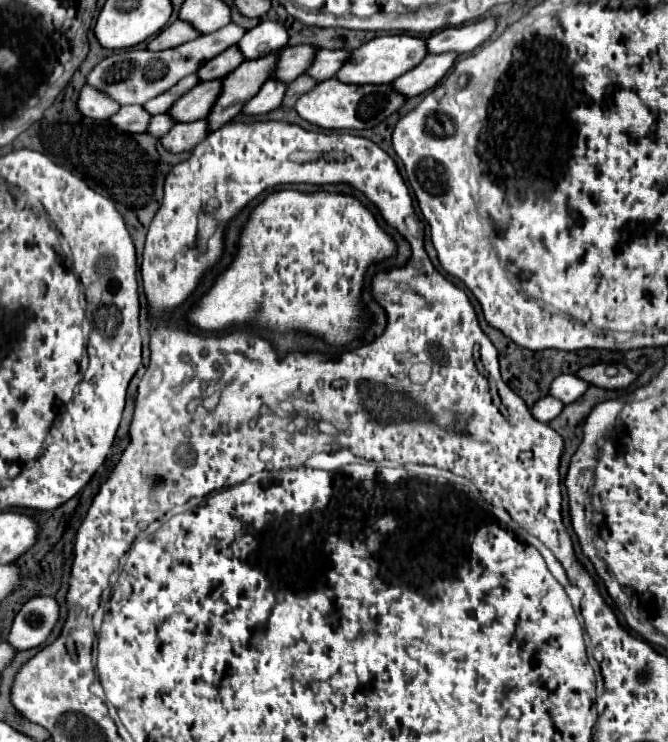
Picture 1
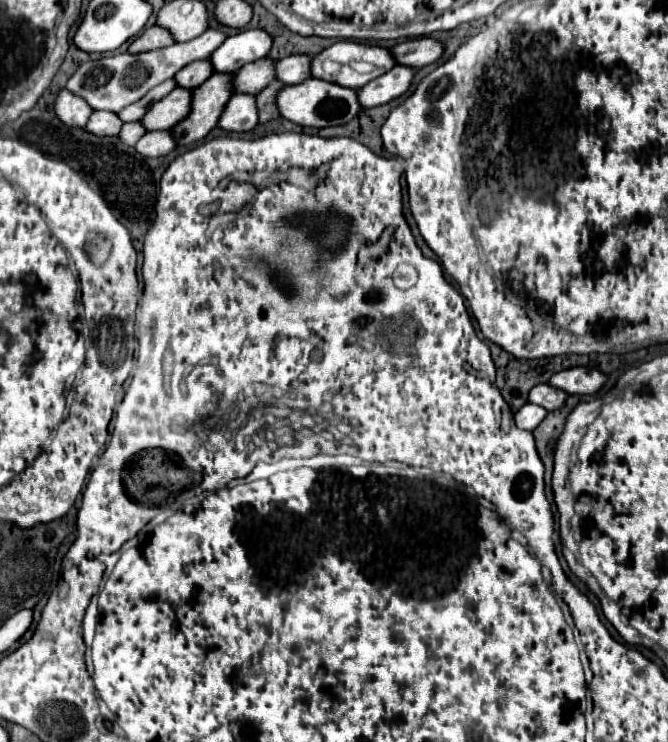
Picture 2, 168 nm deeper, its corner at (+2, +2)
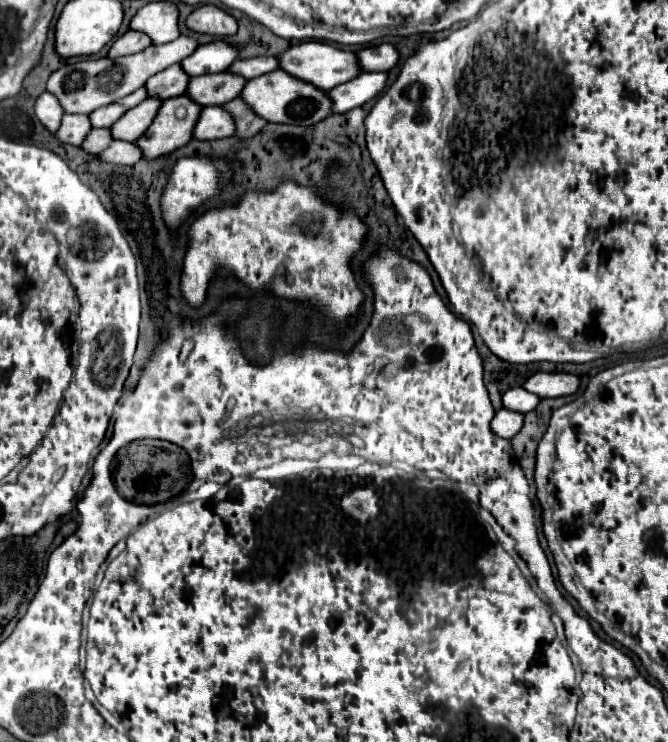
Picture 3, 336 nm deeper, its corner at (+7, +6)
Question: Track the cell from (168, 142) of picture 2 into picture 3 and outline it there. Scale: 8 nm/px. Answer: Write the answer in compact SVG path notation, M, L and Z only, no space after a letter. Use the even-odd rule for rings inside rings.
M115 140L99 154L99 160L111 162L111 164L121 164L121 166L133 166L141 160L141 152L137 152L135 144Z

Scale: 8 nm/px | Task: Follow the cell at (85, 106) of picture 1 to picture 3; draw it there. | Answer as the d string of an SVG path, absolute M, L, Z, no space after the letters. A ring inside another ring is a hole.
M43 92L37 102L35 102L35 116L39 118L39 122L49 130L55 132L57 124L61 124L61 104L57 104L57 98L49 92Z

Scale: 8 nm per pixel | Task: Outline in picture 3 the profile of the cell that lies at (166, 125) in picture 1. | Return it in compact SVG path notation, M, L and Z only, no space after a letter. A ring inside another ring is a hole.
M101 128L101 130L91 130L87 136L85 136L85 140L83 140L83 144L81 144L81 150L83 152L87 152L87 154L91 154L91 156L97 156L99 152L103 152L105 150L105 146L109 146L109 130L107 128Z

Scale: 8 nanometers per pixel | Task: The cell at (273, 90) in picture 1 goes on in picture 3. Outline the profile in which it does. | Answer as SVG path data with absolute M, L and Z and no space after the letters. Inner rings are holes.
M203 108L193 128L193 140L229 138L235 132L235 122L223 108Z

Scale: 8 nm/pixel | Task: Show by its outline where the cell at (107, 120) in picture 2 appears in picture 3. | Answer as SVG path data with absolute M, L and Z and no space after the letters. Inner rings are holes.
M65 114L61 118L61 126L55 132L55 138L63 144L79 146L81 140L85 140L85 134L89 132L89 118L85 114Z

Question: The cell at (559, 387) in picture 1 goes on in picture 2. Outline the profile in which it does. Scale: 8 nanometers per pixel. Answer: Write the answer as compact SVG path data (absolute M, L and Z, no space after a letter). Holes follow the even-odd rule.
M538 384L530 390L530 396L528 396L528 402L534 402L538 406L544 406L546 410L556 410L560 406L564 406L568 394L560 388L554 388L550 384Z

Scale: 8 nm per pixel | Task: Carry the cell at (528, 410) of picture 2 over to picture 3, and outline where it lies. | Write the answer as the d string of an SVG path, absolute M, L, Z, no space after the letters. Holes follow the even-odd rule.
M499 410L491 420L491 432L505 440L513 438L521 430L521 426L523 426L523 414L517 414L517 412Z

